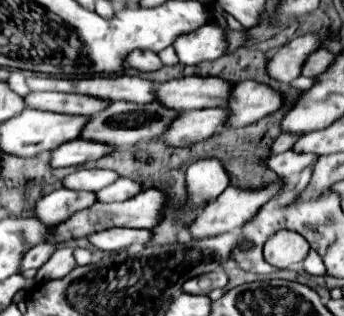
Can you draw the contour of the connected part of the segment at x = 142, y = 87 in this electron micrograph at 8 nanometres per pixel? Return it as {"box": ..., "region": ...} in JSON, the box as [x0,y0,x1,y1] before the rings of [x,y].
{"box":[26,76,156,102],"region":[[[28,76],[26,84],[32,92],[68,92],[102,98],[106,102],[154,102],[156,84],[138,76],[88,76],[88,78],[50,78],[50,76]]]}

